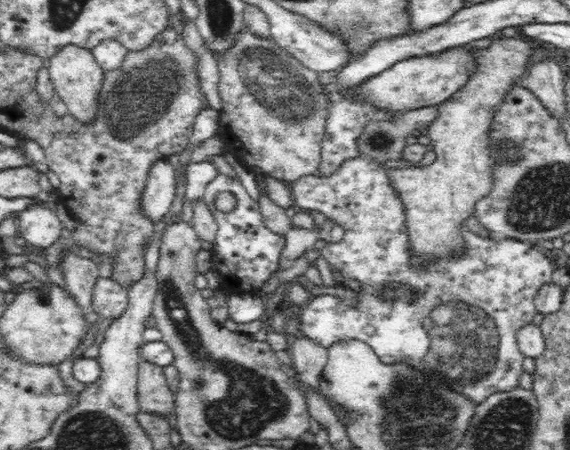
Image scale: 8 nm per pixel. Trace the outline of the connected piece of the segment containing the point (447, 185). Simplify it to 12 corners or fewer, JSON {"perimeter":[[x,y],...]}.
{"perimeter":[[534,47],[472,48],[473,74],[423,132],[436,159],[385,169],[415,265],[466,249],[494,185],[488,136]]}

